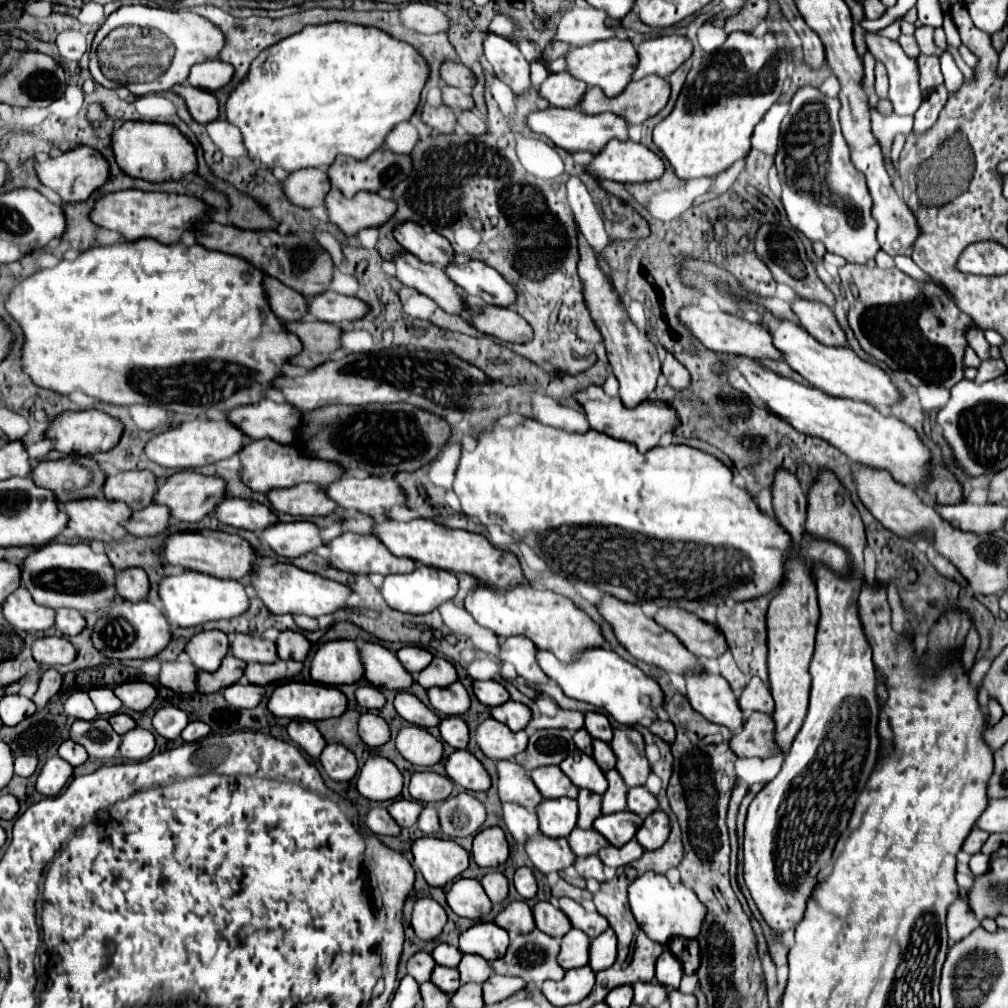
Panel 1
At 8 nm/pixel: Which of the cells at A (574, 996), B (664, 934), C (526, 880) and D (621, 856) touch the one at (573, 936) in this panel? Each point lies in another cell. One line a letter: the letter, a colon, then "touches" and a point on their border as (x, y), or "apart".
A: touches (576, 967)
B: apart
C: apart
D: apart

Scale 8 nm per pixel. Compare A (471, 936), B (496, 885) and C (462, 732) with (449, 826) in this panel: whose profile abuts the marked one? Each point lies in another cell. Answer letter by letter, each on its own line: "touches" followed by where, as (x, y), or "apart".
A: apart
B: apart
C: apart

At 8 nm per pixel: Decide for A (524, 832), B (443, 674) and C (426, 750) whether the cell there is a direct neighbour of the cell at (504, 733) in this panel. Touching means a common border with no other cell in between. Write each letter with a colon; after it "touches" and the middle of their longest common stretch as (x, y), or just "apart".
A: apart
B: apart
C: apart

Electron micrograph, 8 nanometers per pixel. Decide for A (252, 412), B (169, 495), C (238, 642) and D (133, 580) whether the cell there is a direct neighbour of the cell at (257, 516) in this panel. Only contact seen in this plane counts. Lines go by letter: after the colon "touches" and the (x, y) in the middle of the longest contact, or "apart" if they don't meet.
A: apart
B: touches (217, 505)
C: apart
D: apart

